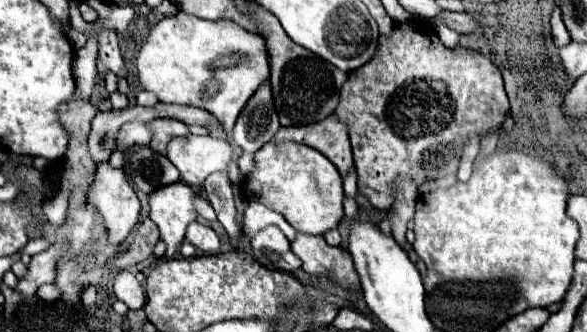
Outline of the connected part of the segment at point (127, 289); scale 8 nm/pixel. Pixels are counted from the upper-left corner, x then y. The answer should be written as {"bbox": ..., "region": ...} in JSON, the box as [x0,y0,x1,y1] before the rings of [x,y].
{"bbox":[114,271,146,309],"region":[[[120,271],[114,279],[114,293],[128,309],[142,309],[146,303],[146,291],[130,271]]]}

